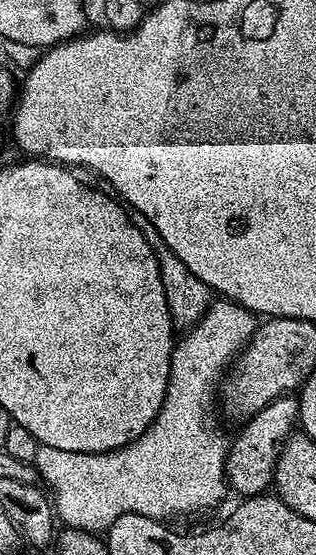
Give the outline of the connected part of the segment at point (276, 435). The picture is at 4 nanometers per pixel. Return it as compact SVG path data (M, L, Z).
M286 396L271 400L267 408L255 412L244 423L245 426L237 434L237 439L232 439L229 455L225 458L225 481L228 489L233 490L242 499L253 498L257 494L266 493L273 486L273 473L285 441L294 433L298 425L299 404L297 398Z

